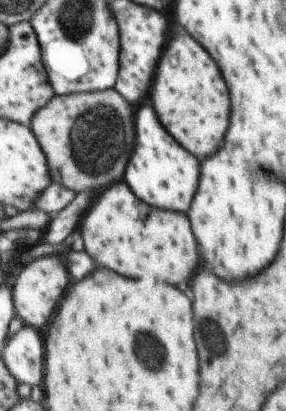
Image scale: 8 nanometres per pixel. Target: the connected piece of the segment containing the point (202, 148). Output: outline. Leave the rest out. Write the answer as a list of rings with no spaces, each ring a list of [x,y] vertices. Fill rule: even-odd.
[[[178,35],[174,37],[164,53],[160,56],[158,62],[158,71],[156,71],[156,79],[150,90],[150,103],[155,109],[156,115],[164,129],[178,143],[186,148],[186,151],[195,155],[199,161],[204,161],[208,157],[213,156],[222,141],[225,141],[224,131],[229,131],[230,125],[230,103],[228,103],[228,89],[226,83],[216,67],[216,63],[210,59],[210,55],[188,35]]]

